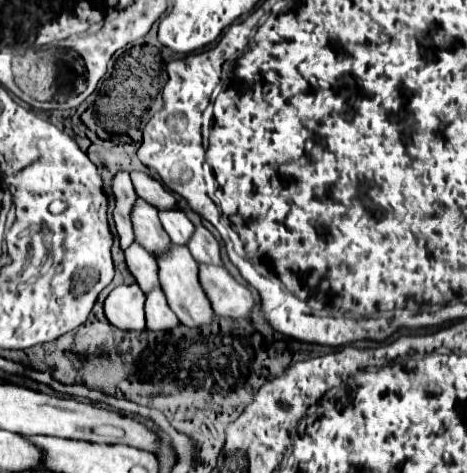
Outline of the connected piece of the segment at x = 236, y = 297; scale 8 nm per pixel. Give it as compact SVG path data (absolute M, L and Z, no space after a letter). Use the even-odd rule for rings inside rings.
M199 265L199 281L211 301L215 315L229 319L249 319L255 305L253 295L245 285L235 281L225 267Z

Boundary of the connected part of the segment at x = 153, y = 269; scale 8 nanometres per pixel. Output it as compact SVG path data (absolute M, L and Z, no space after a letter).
M133 243L127 251L125 251L125 259L127 259L127 267L131 271L131 275L135 277L137 285L141 287L143 293L151 291L151 287L159 287L159 267L155 263L155 259L139 245Z

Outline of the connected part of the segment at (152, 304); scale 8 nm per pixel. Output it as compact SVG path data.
M161 289L147 293L145 315L147 315L147 329L149 331L173 331L175 327L181 325L177 315L169 309L167 299Z

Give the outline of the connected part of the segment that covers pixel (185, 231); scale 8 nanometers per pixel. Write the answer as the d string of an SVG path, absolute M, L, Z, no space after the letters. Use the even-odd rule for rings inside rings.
M181 209L163 211L163 213L159 213L159 219L163 223L163 229L171 237L171 243L187 245L187 239L191 239L191 235L195 233L193 223L185 217L185 213Z

